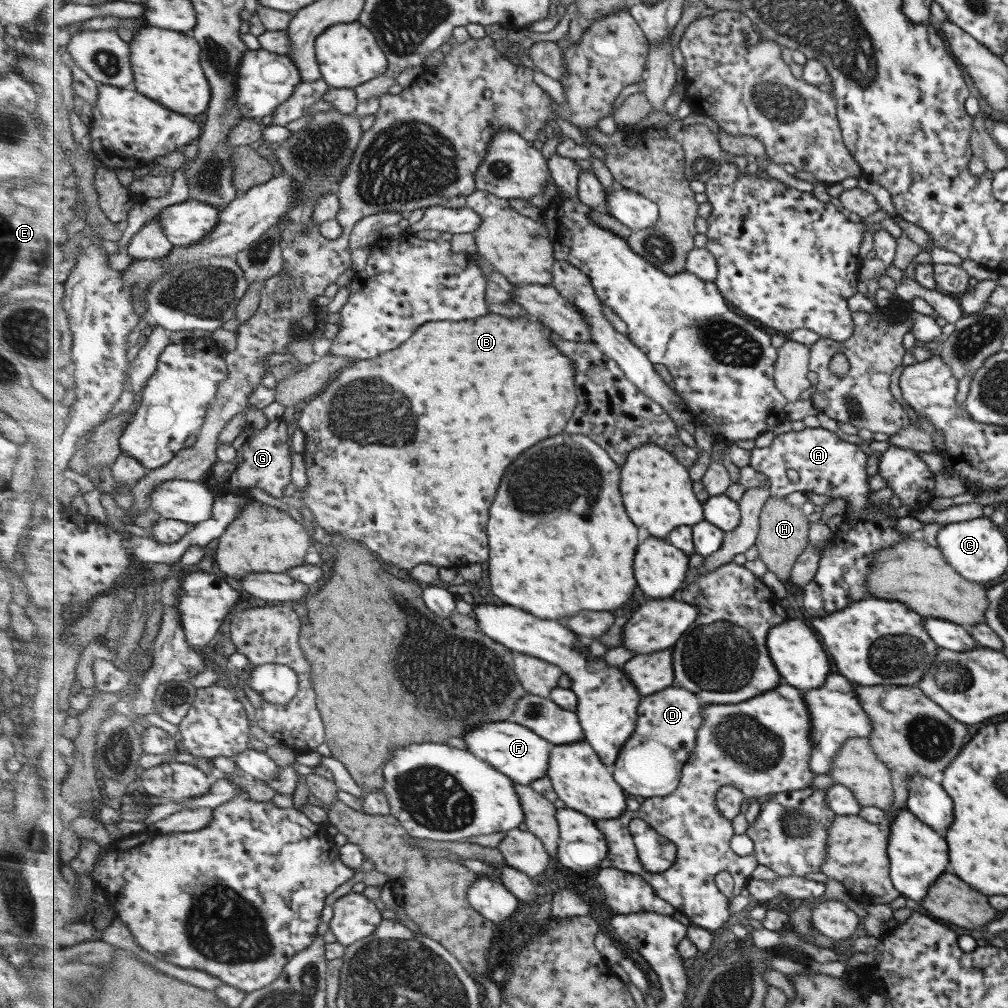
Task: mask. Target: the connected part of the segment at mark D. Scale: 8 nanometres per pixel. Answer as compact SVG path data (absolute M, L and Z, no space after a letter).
M667 688L642 700L638 726L613 766L614 777L633 796L668 797L680 785L684 764L698 743L698 730L705 722L705 707L699 697L686 688Z

